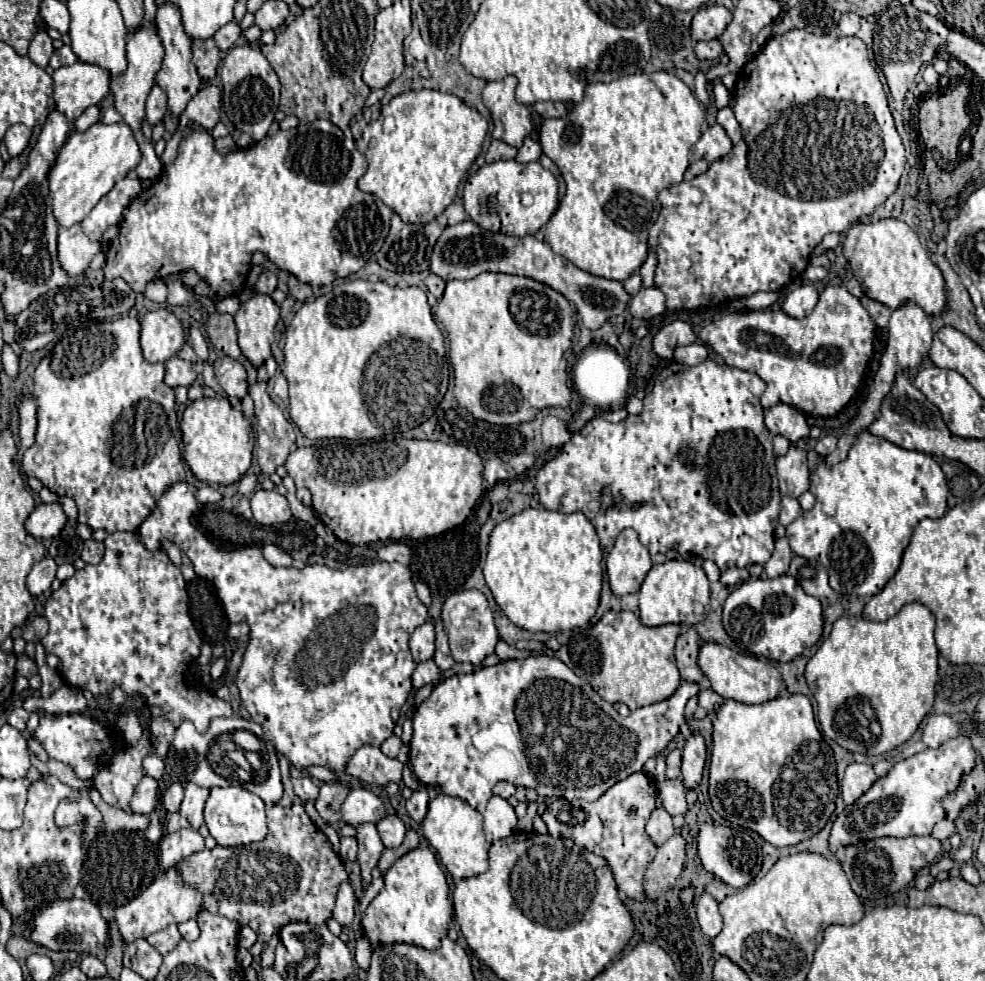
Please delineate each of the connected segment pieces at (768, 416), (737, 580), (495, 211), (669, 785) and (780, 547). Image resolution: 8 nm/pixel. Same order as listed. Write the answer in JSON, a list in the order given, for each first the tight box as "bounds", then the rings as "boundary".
[{"bounds":[765,404,809,444],"boundary":[[[777,404],[765,410],[765,426],[771,434],[781,434],[793,444],[809,436],[805,414],[789,404]]]},{"bounds":[720,568,747,586],"boundary":[[[729,568],[729,570],[723,571],[723,574],[720,576],[720,582],[723,582],[725,586],[737,586],[737,584],[741,584],[741,582],[745,582],[747,580],[747,570],[743,568]]]},{"bounds":[463,160,559,238],"boundary":[[[499,160],[485,164],[473,176],[469,176],[463,190],[465,210],[469,214],[467,219],[491,232],[519,238],[535,234],[557,208],[557,190],[559,186],[555,176],[539,162],[521,164],[517,160]]]},{"bounds":[657,778,687,816],"boundary":[[[681,778],[677,780],[665,780],[657,786],[659,790],[659,798],[665,806],[665,810],[671,814],[671,816],[677,816],[677,814],[687,814],[687,802],[685,802],[685,786],[681,782]]]},{"bounds":[765,538,793,578],"boundary":[[[777,538],[775,540],[775,550],[773,550],[769,562],[765,564],[767,576],[769,578],[777,578],[777,576],[787,574],[791,558],[793,558],[793,552],[791,552],[791,546],[789,546],[787,538]]]}]

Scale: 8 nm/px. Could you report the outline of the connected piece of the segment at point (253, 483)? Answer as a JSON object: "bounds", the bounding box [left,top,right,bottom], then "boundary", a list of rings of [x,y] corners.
{"bounds":[239,474,257,496],"boundary":[[[245,474],[241,480],[239,480],[239,494],[243,496],[251,496],[257,488],[257,476],[255,474]]]}

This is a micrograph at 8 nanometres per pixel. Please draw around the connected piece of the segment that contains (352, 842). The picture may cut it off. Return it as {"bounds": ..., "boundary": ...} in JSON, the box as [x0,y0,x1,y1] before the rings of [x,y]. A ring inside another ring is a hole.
{"bounds":[341,838,357,860],"boundary":[[[341,838],[341,856],[345,860],[357,858],[357,840],[355,838]]]}

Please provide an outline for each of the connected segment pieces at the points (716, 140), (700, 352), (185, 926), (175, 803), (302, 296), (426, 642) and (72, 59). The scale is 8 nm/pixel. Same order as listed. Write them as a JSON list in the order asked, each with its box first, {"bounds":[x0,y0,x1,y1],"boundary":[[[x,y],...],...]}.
[{"bounds":[693,124,731,162],"boundary":[[[715,124],[715,126],[709,126],[703,132],[701,140],[693,146],[693,156],[705,158],[707,162],[715,162],[715,160],[723,158],[729,150],[731,150],[729,136],[723,132],[723,128],[719,124]]]},{"bounds":[675,344,707,366],"boundary":[[[689,344],[689,346],[679,346],[675,350],[675,360],[679,364],[687,364],[687,366],[695,366],[699,362],[703,362],[707,358],[707,346],[703,344]]]},{"bounds":[179,918,199,940],"boundary":[[[191,918],[191,920],[183,922],[183,924],[179,924],[179,932],[181,932],[181,936],[183,936],[185,940],[195,940],[195,938],[199,936],[199,928],[197,928],[197,922]]]},{"bounds":[163,782,183,812],"boundary":[[[179,782],[171,784],[165,792],[163,792],[163,806],[167,812],[177,812],[179,804],[183,802],[183,786]]]},{"bounds":[287,276,311,300],"boundary":[[[295,276],[289,278],[287,286],[289,286],[289,294],[291,294],[295,300],[307,300],[307,298],[311,296],[311,286],[299,282]]]},{"bounds":[409,622,435,662],"boundary":[[[425,622],[423,626],[419,626],[411,634],[409,648],[411,648],[411,654],[417,662],[431,660],[435,654],[435,626],[431,622]]]},{"bounds":[49,46,77,70],"boundary":[[[63,46],[63,48],[59,48],[59,50],[53,52],[49,64],[57,70],[57,68],[61,68],[61,66],[69,66],[69,64],[75,64],[75,62],[77,62],[77,56],[73,54],[71,46]]]}]

